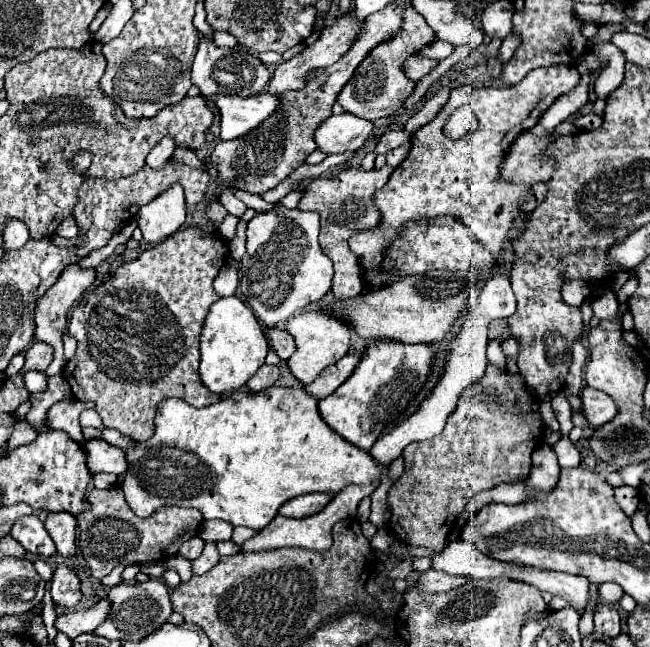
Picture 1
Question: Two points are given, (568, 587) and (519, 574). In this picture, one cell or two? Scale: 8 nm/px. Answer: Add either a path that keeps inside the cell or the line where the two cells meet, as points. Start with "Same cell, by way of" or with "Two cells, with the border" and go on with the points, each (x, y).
Same cell, by way of (544, 582)

